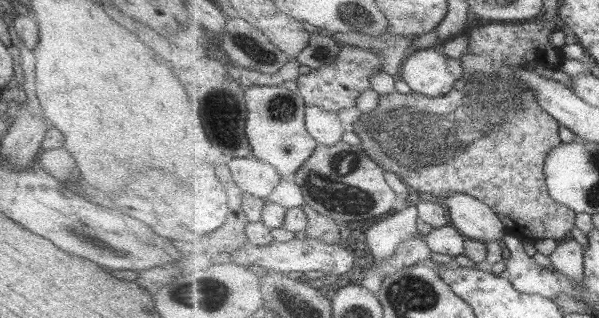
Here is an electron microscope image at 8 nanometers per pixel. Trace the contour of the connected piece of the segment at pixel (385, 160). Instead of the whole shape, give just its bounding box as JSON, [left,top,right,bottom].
[352,19,577,240]

